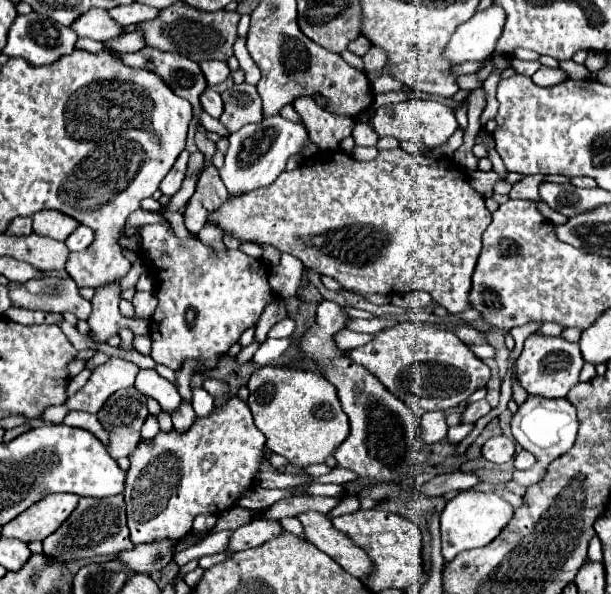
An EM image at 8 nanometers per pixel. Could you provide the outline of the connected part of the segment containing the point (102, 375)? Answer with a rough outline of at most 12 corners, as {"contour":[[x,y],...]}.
{"contour":[[109,357],[67,403],[41,419],[61,423],[71,409],[97,413],[109,395],[133,387],[139,367]]}

